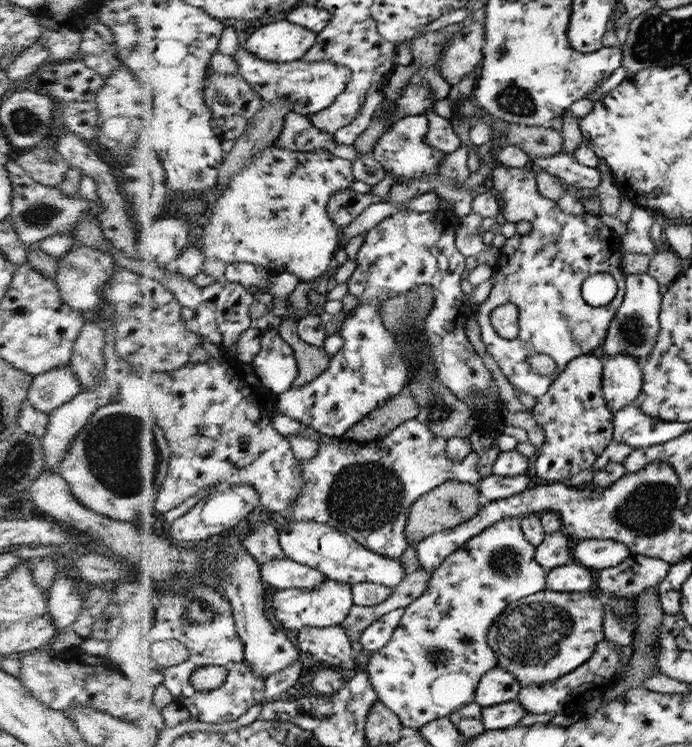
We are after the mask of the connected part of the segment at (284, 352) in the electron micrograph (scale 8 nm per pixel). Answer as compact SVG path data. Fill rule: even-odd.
M268 330L262 336L263 349L262 352L256 357L252 363L255 372L261 377L264 386L271 390L273 393L286 393L290 388L294 388L297 378L301 375L301 366L297 357L297 352L294 350L293 345L289 343L281 335L281 330Z

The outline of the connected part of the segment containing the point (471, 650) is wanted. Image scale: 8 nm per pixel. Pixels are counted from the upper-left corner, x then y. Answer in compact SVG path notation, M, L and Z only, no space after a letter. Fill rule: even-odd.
M522 517L502 519L480 535L470 539L434 568L428 588L414 599L394 629L388 646L373 656L364 669L370 672L381 701L399 718L402 727L420 729L432 720L447 717L450 712L474 702L482 676L497 666L497 653L490 648L489 630L510 603L548 587L548 573L536 559L536 546L530 544L521 529Z

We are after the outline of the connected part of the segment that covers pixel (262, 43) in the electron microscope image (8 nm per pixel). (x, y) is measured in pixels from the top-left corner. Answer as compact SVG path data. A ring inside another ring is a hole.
M285 18L255 31L247 40L249 52L274 62L302 60L316 44L318 32Z

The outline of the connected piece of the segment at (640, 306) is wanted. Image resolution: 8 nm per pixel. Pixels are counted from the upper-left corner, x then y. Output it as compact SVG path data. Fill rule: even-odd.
M648 273L627 275L624 302L622 302L616 317L610 323L608 334L604 338L604 357L622 354L632 355L640 362L650 358L660 336L660 313L663 299L663 287L658 285L656 278L649 277Z

